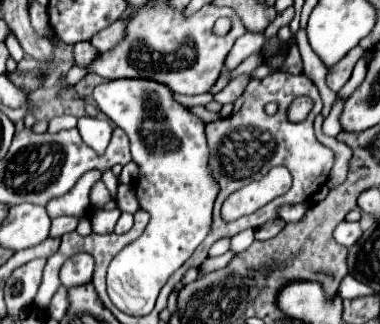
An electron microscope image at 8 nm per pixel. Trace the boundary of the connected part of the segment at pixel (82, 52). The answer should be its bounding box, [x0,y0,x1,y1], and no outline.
[74,42,98,66]

